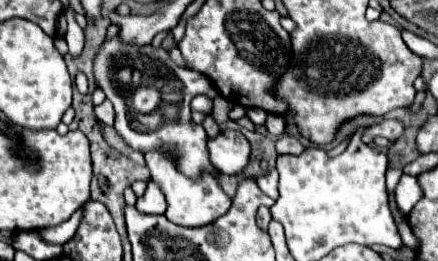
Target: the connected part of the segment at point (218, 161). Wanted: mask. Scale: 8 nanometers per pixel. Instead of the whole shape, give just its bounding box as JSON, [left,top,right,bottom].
[207,130,249,174]

